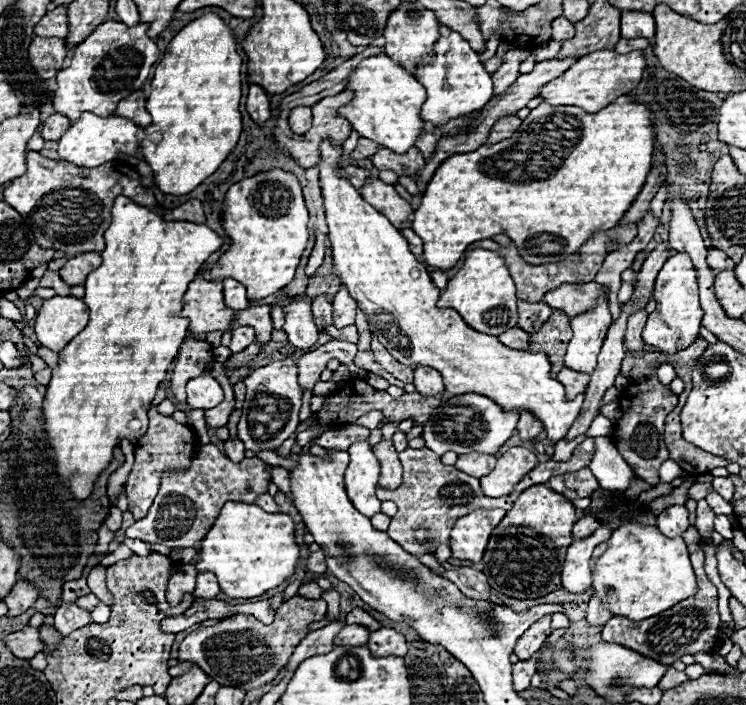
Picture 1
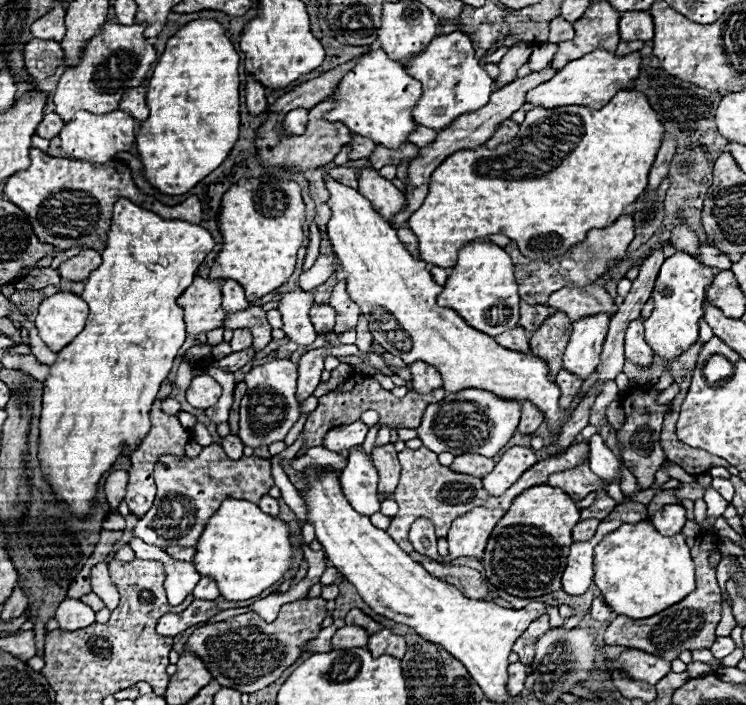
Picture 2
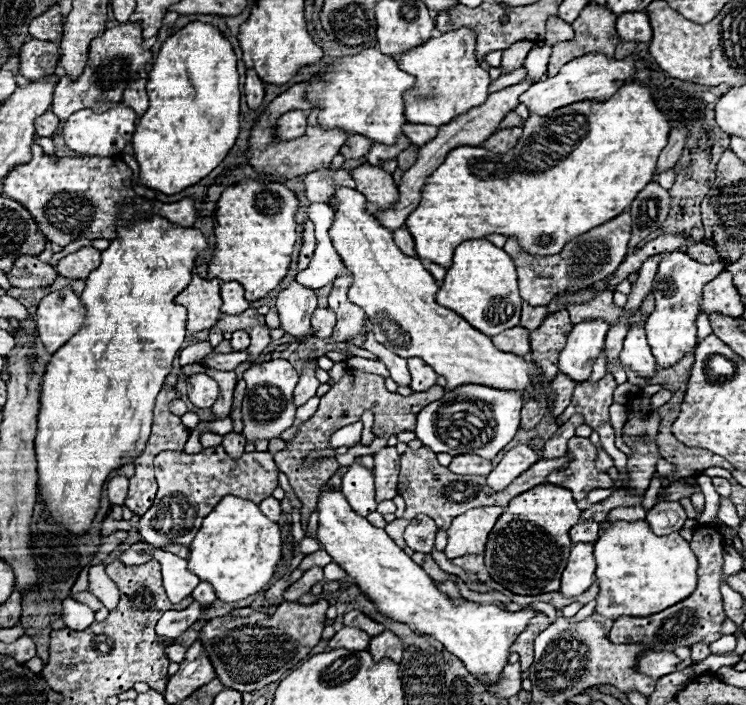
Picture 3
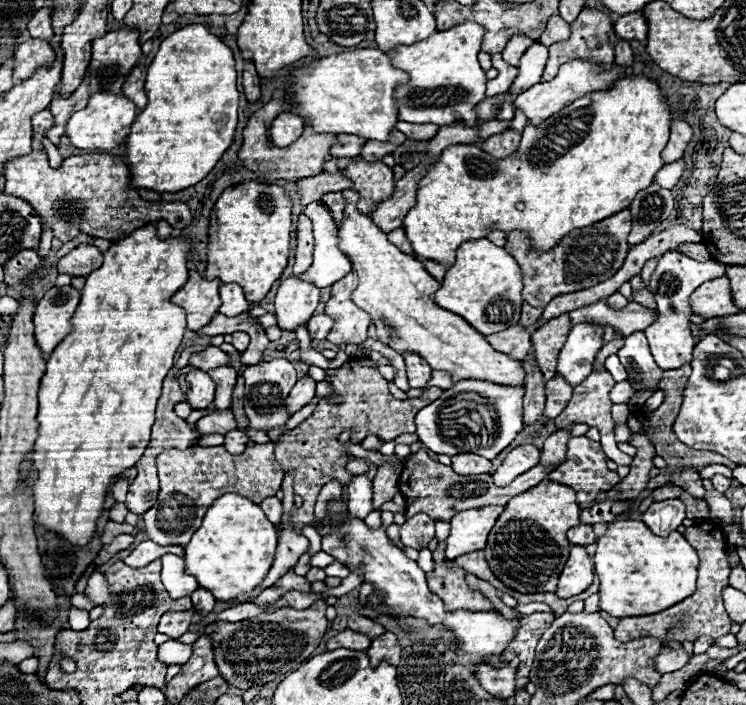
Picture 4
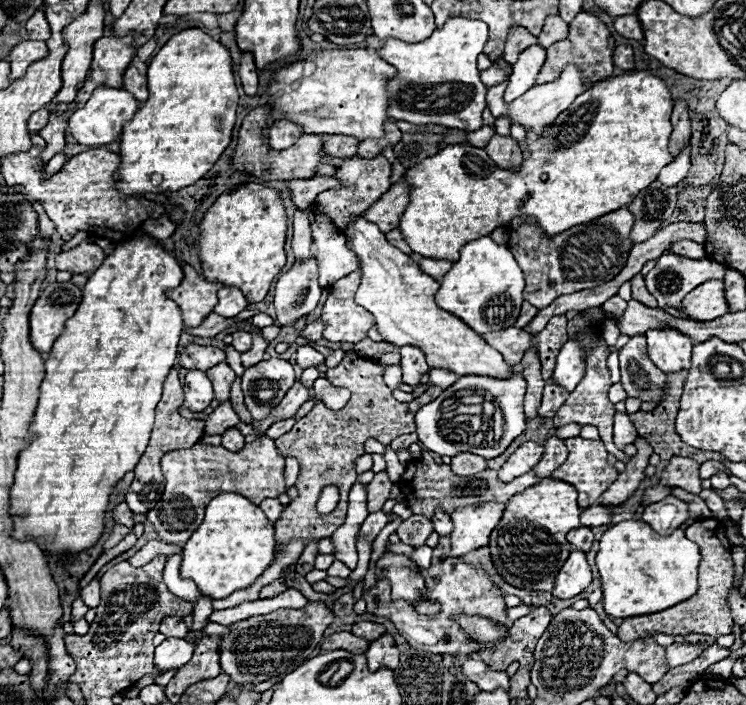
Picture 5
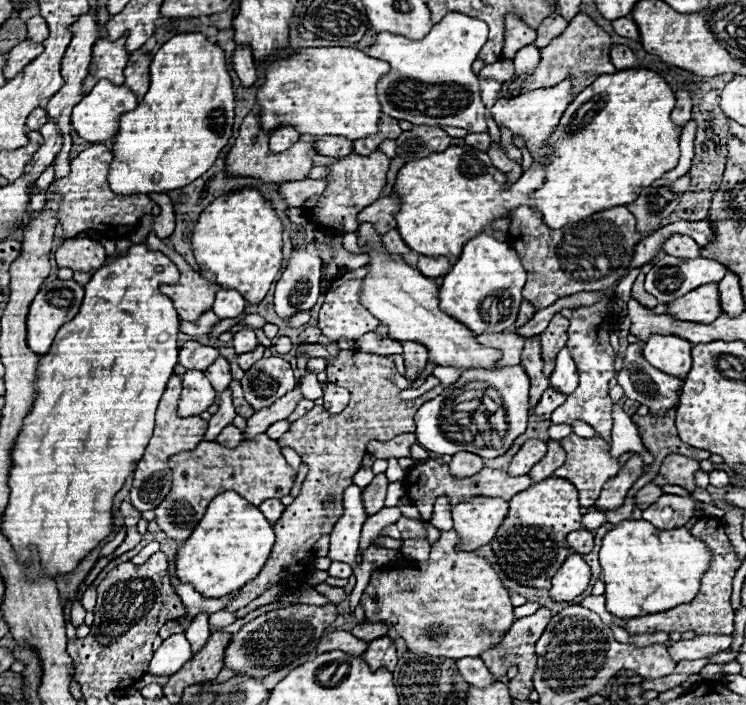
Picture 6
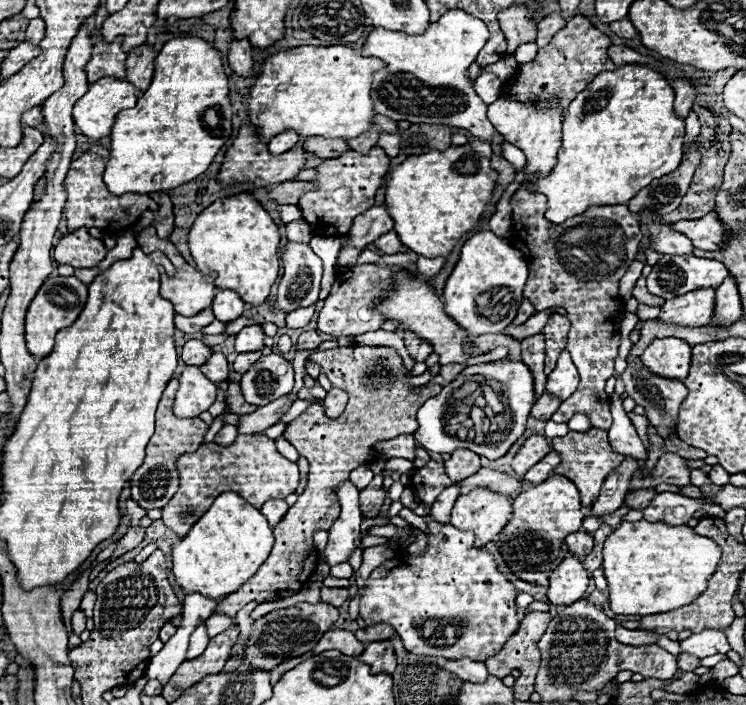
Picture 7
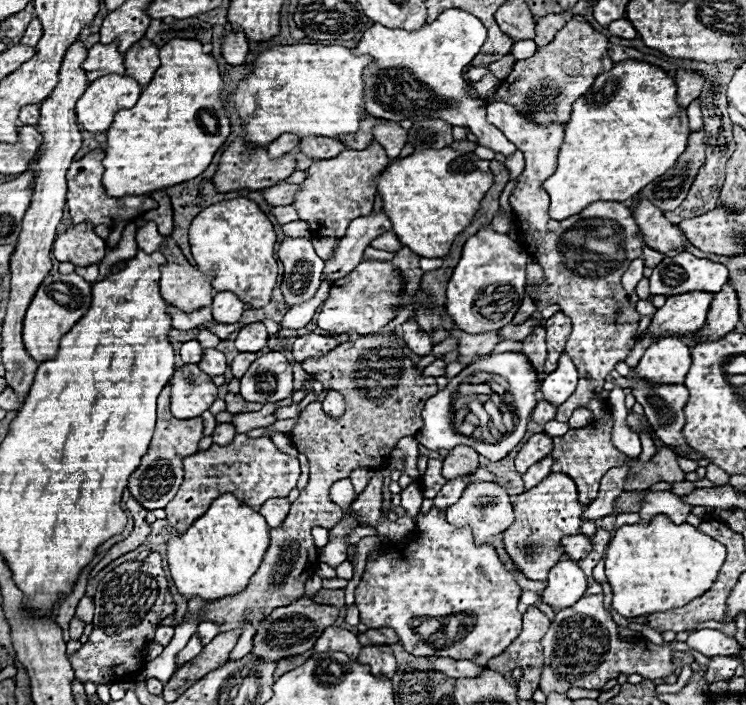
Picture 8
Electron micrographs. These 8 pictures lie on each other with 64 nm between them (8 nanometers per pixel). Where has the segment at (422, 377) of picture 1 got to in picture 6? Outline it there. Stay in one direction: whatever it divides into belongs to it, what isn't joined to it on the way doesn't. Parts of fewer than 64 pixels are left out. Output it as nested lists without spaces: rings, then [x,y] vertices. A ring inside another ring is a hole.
[[[404,342],[404,364],[406,364],[406,380],[414,382],[418,378],[418,372],[426,368],[426,362],[428,362],[428,354],[426,354],[426,348],[424,346],[418,346],[418,342]]]

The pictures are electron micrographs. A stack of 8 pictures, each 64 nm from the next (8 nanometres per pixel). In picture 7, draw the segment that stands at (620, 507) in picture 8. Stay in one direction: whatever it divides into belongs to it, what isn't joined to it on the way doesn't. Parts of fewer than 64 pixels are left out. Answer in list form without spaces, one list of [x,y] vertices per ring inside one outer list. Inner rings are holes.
[[[654,488],[634,490],[634,492],[630,492],[630,494],[626,496],[626,502],[624,502],[624,504],[628,504],[628,506],[630,506],[630,508],[634,508],[634,510],[644,510],[656,494],[658,494],[658,492],[656,492]]]

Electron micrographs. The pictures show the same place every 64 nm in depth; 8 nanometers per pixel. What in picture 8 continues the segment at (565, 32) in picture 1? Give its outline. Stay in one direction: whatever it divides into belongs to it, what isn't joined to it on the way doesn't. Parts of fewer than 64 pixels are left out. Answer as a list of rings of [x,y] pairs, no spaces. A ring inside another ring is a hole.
[[[548,14],[548,16],[542,16],[538,22],[536,22],[536,38],[534,42],[538,46],[546,46],[554,40],[556,32],[566,24],[566,20],[562,18],[562,14]]]

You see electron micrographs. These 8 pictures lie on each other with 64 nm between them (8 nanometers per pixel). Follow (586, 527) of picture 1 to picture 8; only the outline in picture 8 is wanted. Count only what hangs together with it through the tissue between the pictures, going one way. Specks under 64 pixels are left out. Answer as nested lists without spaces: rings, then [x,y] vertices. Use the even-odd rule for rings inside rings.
[[[574,534],[574,536],[562,538],[562,546],[564,546],[564,552],[568,554],[568,558],[580,560],[580,558],[590,554],[592,540],[588,536],[584,536],[584,534]]]

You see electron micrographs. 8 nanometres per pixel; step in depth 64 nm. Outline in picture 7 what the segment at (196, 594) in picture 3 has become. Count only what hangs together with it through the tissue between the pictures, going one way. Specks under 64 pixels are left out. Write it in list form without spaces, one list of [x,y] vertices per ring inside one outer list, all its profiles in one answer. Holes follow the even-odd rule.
[[[200,622],[196,628],[194,628],[194,632],[190,634],[190,648],[188,648],[188,654],[186,654],[186,658],[196,658],[198,654],[202,654],[202,650],[206,648],[206,644],[208,644],[208,632],[206,632],[206,626],[204,626],[204,622]]]

